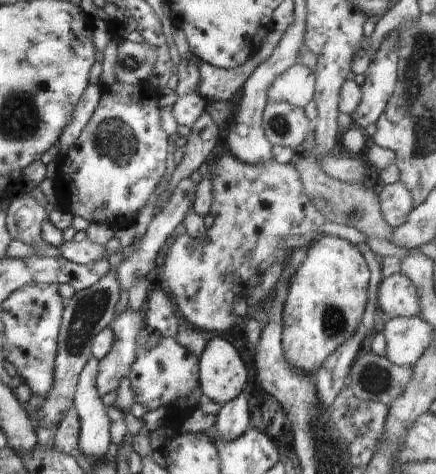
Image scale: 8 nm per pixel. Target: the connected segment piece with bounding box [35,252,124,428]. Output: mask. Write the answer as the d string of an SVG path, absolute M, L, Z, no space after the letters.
M116 252L107 257L110 264L110 272L99 282L82 291L76 291L74 296L64 303L61 317L59 338L57 341L57 354L55 359L52 388L46 396L44 405L40 409L40 420L35 426L50 428L52 424L59 424L73 406L73 398L76 392L78 380L84 366L91 358L91 345L93 339L104 329L111 326L115 316L115 306L120 298L120 286L116 280L116 268L124 258L124 252Z

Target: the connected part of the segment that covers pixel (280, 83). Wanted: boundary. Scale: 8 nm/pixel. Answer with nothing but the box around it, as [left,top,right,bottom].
[268,63,315,109]

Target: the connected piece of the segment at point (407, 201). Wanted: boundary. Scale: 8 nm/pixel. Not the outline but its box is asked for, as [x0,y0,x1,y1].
[379,182,414,228]

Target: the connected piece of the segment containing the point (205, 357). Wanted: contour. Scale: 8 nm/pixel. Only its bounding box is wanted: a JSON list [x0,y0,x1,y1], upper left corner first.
[199,336,247,404]

